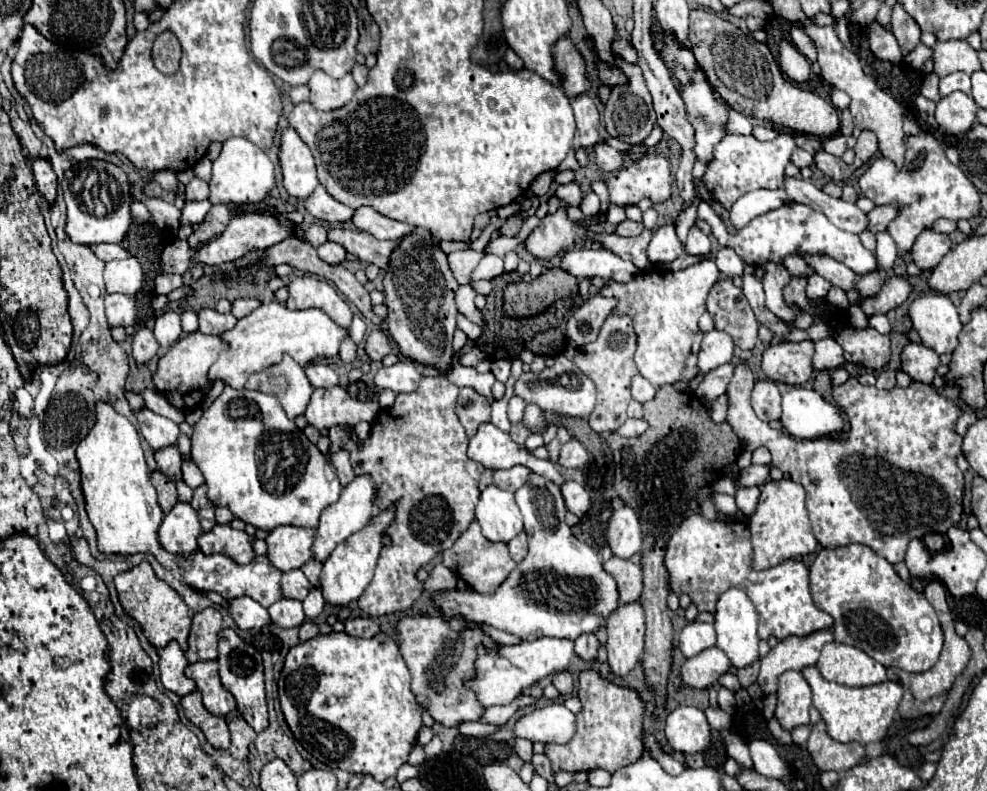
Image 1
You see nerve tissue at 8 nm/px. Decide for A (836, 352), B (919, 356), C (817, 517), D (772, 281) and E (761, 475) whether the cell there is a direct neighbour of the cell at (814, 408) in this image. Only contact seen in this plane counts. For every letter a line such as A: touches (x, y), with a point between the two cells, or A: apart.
A: apart
B: apart
C: touches (824, 436)
D: apart
E: apart

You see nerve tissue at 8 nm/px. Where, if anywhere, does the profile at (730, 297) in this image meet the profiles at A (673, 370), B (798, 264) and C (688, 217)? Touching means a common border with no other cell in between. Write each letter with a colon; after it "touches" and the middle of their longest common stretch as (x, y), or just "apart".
A: touches (708, 293)
B: apart
C: apart

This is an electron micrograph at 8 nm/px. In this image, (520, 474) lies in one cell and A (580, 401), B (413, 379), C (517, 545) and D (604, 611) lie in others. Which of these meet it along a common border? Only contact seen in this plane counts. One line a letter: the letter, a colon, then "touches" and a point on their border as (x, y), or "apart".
A: apart
B: apart
C: apart
D: touches (524, 485)

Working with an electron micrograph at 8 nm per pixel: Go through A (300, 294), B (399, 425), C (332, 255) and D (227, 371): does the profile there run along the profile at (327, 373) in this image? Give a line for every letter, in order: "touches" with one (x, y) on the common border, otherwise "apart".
A: apart
B: apart
C: apart
D: touches (314, 362)

